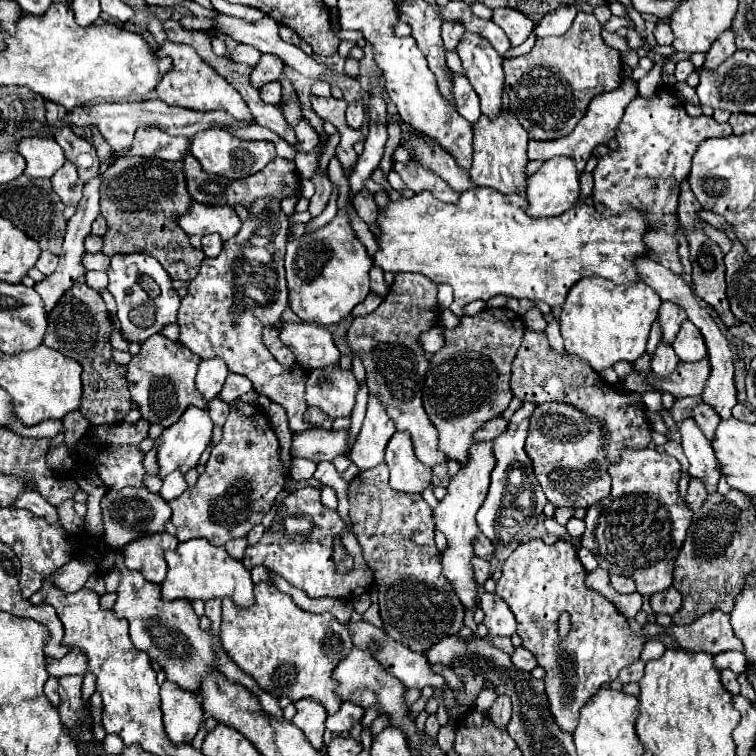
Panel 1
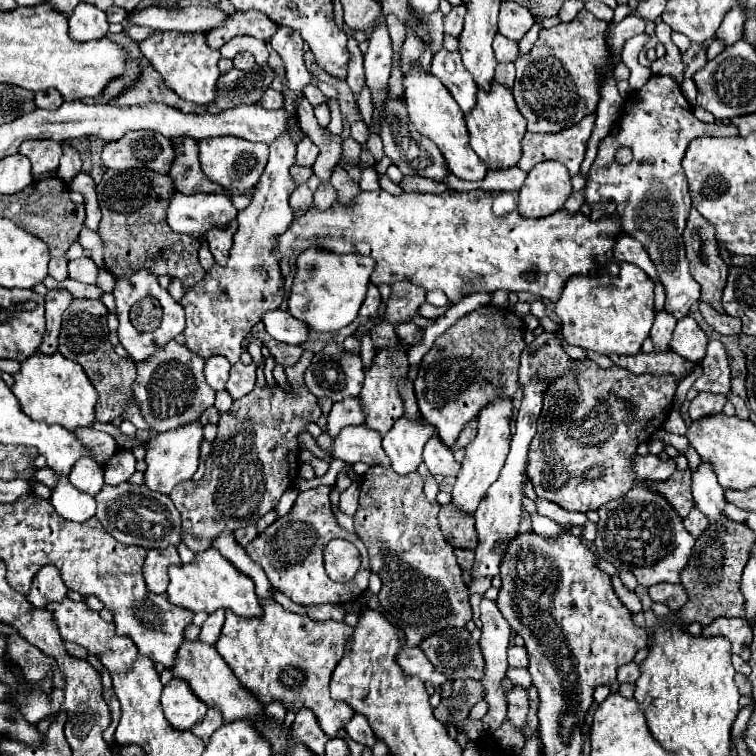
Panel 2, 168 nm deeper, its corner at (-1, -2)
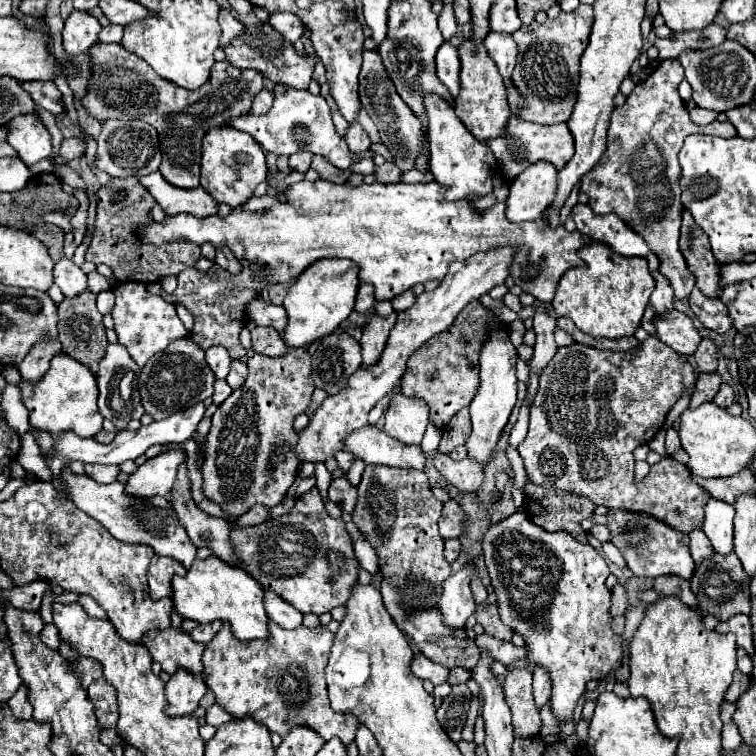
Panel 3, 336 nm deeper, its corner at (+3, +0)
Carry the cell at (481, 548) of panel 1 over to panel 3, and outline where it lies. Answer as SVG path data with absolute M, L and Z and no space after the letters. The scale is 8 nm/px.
M454 499L446 501L444 507L442 507L440 521L438 521L440 535L442 535L444 539L460 537L460 535L462 535L462 517L464 517L464 511L460 509L460 505L458 505Z

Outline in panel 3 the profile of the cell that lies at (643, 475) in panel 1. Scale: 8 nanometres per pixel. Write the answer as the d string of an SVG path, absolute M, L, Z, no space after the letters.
M608 511L608 529L612 533L610 541L622 551L626 565L636 577L660 577L660 575L680 575L690 579L694 573L694 561L688 549L688 535L666 527L666 523L650 517L628 511Z

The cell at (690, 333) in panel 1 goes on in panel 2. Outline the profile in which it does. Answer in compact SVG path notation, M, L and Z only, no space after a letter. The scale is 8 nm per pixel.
M690 315L678 321L670 341L674 353L694 363L700 363L702 357L706 355L706 343L708 343L706 333L698 327L698 323Z

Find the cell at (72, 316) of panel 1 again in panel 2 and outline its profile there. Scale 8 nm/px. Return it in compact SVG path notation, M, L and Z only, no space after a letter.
M74 299L62 317L62 331L58 337L58 351L84 367L88 379L98 391L98 403L94 407L96 421L112 423L116 417L122 417L122 411L132 403L132 383L136 377L136 365L130 359L116 355L114 347L108 341L108 309L100 299Z

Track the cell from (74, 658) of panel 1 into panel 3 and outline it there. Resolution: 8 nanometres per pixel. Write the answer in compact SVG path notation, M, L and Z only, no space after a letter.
M54 623L44 625L44 629L42 629L42 633L40 633L40 639L42 639L42 643L48 645L50 649L58 649L58 645L60 645L60 635L58 635L58 629L54 627Z

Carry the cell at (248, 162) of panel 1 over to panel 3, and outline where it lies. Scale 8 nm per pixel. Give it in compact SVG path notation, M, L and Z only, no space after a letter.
M214 127L202 139L202 161L200 161L200 185L218 201L230 207L244 205L258 183L268 175L266 155L262 147L244 131L234 127Z

